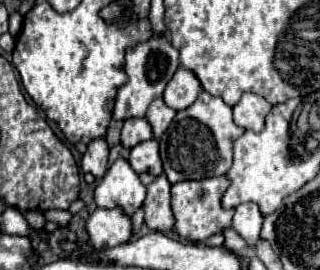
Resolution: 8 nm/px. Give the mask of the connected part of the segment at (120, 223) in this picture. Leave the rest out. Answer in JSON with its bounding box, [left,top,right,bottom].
[87,208,133,248]

